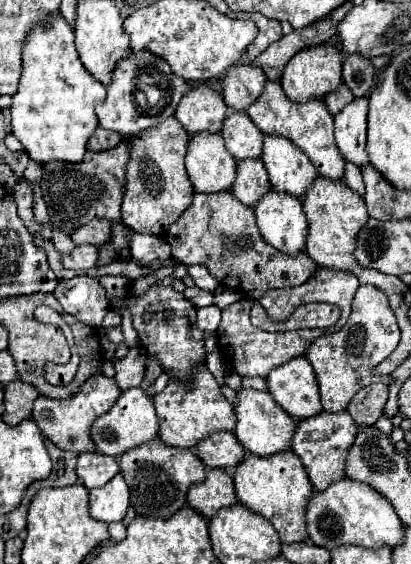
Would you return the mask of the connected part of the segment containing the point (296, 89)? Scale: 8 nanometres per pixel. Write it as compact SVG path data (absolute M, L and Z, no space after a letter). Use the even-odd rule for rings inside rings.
M318 45L312 49L302 49L298 57L292 57L284 67L282 75L282 89L286 97L294 103L308 103L312 99L324 99L328 93L336 91L342 83L342 53L338 47Z

